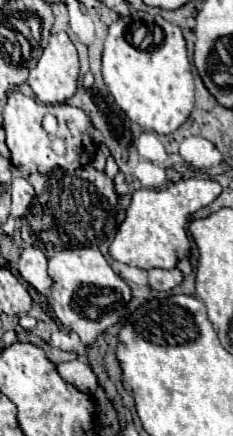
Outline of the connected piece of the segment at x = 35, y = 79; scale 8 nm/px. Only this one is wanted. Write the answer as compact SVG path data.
M58 32L50 36L50 44L44 48L38 64L30 70L28 84L34 90L36 98L44 104L60 104L74 96L78 80L78 52L66 32Z

